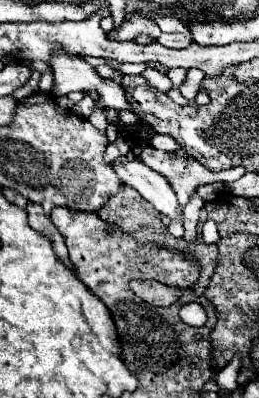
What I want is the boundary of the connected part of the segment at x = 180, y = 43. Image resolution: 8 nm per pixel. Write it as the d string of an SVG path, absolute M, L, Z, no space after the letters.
M161 33L161 37L157 39L161 45L165 47L175 47L175 49L181 49L181 47L187 47L191 43L189 37L185 35L179 35L179 33Z

